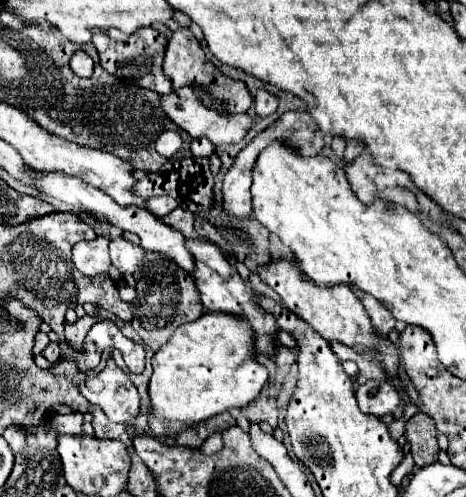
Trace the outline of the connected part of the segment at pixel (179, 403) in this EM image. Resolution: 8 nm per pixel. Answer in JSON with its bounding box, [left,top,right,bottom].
[150,312,268,436]

